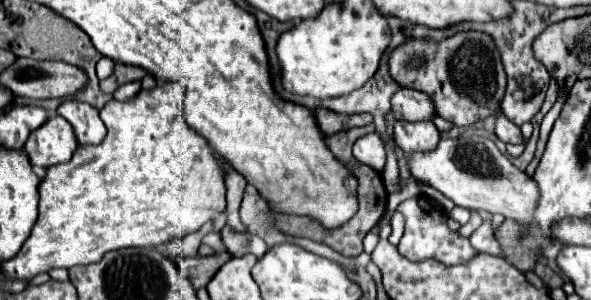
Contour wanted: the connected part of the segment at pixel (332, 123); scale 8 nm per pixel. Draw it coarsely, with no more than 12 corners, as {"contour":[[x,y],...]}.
{"contour":[[316,108],[314,118],[324,136],[372,122],[370,114],[336,114]]}

